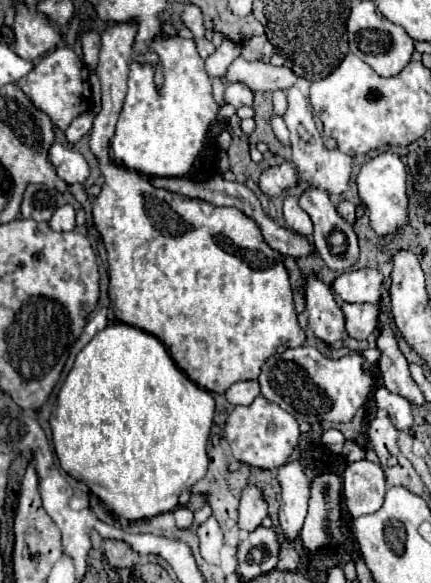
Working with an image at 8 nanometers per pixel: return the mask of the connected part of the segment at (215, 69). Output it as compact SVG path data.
M224 40L222 46L216 48L216 52L206 58L206 72L212 78L214 76L224 76L226 70L228 70L228 66L230 66L230 62L240 56L240 50L242 48L238 44L234 44L232 40Z

